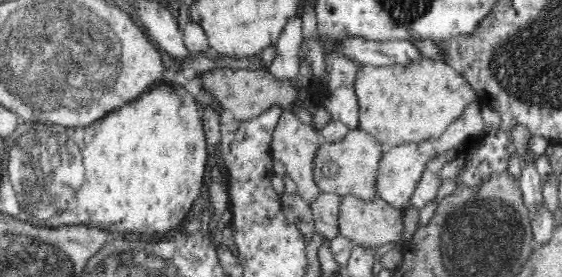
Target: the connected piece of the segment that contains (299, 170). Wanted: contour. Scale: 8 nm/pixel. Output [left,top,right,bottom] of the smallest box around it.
[268,109,321,204]

